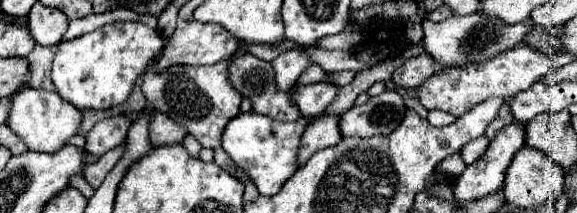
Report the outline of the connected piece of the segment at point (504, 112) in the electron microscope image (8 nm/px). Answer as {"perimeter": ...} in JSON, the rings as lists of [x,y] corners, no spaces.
{"perimeter":[[[504,103],[504,105],[500,107],[498,115],[494,117],[494,121],[488,125],[488,129],[486,129],[486,137],[488,137],[488,139],[494,139],[496,133],[498,133],[502,127],[510,125],[510,123],[514,123],[514,117],[512,117],[512,113],[510,113],[510,107]]]}

